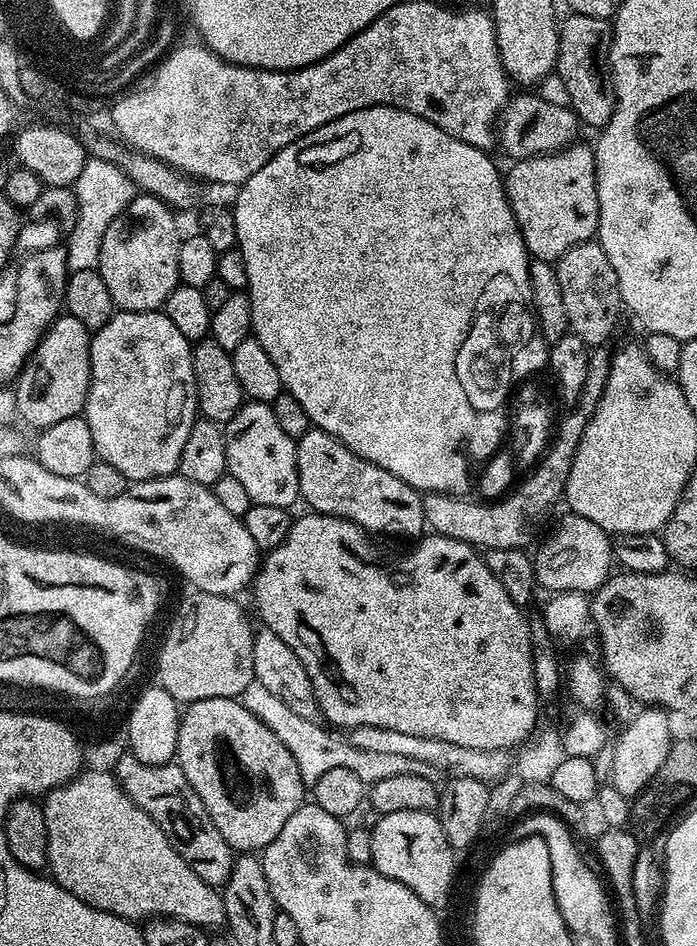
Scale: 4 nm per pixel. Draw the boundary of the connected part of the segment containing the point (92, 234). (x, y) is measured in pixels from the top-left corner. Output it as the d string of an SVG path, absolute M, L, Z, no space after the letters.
M89 157L85 162L82 173L73 185L78 204L77 222L68 234L66 247L68 250L68 267L72 272L96 268L100 260L100 243L114 218L130 206L130 202L138 194L137 186L118 166L110 162L100 161Z

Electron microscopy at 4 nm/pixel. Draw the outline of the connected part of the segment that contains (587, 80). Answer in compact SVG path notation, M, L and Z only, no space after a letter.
M568 14L568 17L563 17L562 23L559 25L560 41L558 42L558 56L554 72L562 78L563 85L566 86L567 93L570 94L570 107L576 114L576 119L580 121L581 125L587 126L588 124L593 130L599 130L605 124L610 122L610 118L616 109L616 89L612 86L612 74L608 67L608 55L610 54L610 46L612 45L612 25L608 20L602 18L590 18L589 16L577 16L575 14Z

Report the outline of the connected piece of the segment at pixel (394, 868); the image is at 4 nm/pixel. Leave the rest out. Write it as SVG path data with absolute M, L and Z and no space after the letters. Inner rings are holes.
M402 810L398 814L386 814L371 825L373 854L371 867L378 869L386 878L402 882L422 902L444 906L448 899L452 867L458 862L457 853L450 846L439 819L432 812Z

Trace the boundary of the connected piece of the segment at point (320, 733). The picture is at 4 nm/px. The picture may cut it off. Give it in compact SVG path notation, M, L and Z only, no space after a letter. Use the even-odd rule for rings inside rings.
M254 682L250 686L246 686L242 702L246 706L246 710L250 710L250 714L254 714L262 723L270 726L270 730L274 730L274 734L278 734L282 746L286 746L286 750L290 750L290 754L294 754L294 762L298 762L300 777L305 782L316 781L326 773L326 770L339 767L345 767L358 774L358 778L366 786L377 784L382 778L390 778L394 774L418 774L426 777L433 775L434 768L431 764L424 764L414 758L403 757L402 754L381 754L379 750L356 748L349 744L343 735L333 731L331 727L294 714L294 710L290 710L290 706L286 706L286 702L282 702L282 698L270 694L270 690L266 690L266 686L261 684Z

